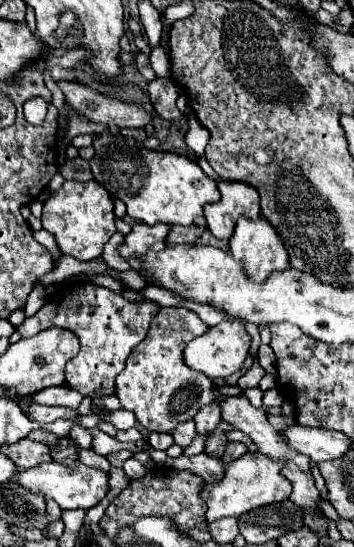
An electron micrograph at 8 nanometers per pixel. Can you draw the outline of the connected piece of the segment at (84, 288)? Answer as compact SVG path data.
M76 282L70 286L60 288L56 294L52 294L46 304L30 318L26 318L20 326L16 326L16 330L20 332L22 338L30 338L34 334L38 334L40 330L58 326L58 328L66 328L70 332L74 332L80 338L80 352L76 358L72 358L68 362L68 370L66 370L66 382L70 388L78 390L82 396L90 396L92 400L102 398L102 396L112 396L116 394L116 376L124 370L126 358L130 356L132 348L144 340L144 336L148 334L150 328L150 320L158 314L162 306L158 302L152 300L142 300L142 302L130 302L124 296L112 292L110 288L104 286L96 286L92 282Z

